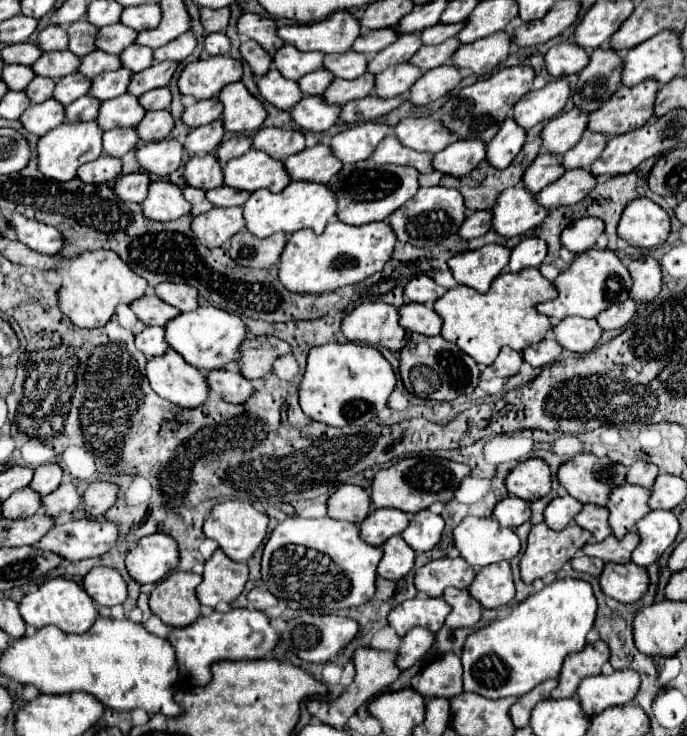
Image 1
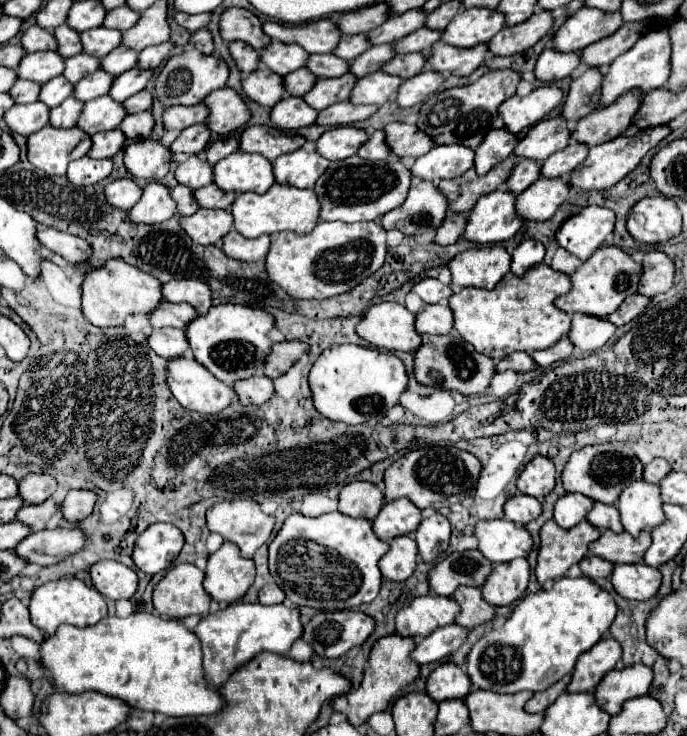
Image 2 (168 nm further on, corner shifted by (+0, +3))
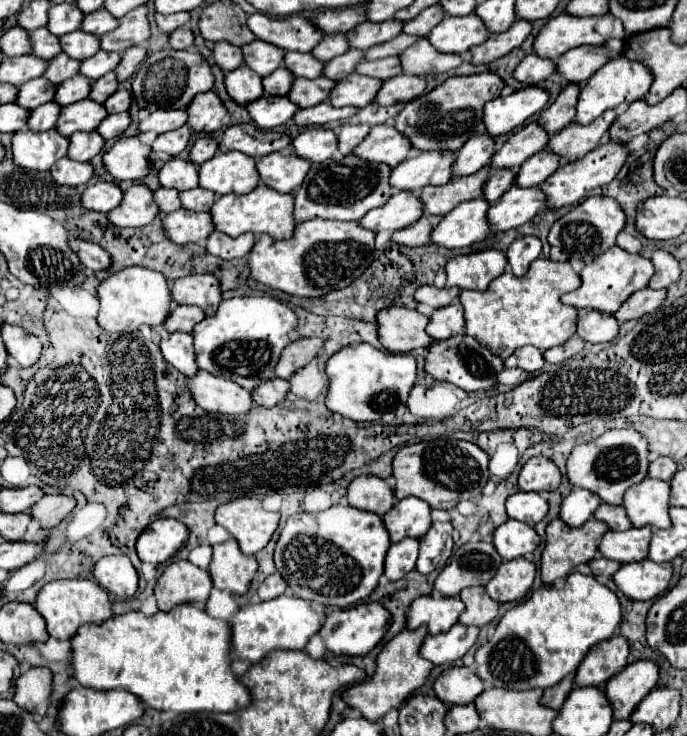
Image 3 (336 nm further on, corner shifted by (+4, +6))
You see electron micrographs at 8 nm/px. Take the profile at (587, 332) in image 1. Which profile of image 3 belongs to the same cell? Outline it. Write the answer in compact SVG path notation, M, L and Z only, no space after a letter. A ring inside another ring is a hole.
M579 309L577 335L587 343L613 341L619 333L619 323L613 315L595 309Z

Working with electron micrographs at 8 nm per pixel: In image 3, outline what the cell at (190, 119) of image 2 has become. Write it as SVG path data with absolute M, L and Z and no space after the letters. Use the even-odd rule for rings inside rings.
M157 109L155 113L151 113L149 117L145 117L145 119L139 121L139 131L141 133L145 133L145 131L167 133L167 131L183 127L185 125L185 117L187 117L187 113L183 109L177 109L177 111Z

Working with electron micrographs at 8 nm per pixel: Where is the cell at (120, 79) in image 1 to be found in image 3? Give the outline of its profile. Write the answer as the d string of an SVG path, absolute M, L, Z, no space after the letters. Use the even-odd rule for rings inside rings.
M83 75L71 77L69 81L63 81L61 85L57 85L55 101L57 101L57 105L61 105L61 107L71 105L71 103L75 103L75 101L87 99L89 89L91 89L91 81L89 81L87 77L83 77Z

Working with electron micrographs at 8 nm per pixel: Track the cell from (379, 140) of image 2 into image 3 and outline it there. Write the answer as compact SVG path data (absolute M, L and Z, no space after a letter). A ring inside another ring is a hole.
M343 125L343 127L339 129L339 133L337 133L339 151L341 151L343 155L351 153L353 147L357 147L357 145L365 139L365 135L369 133L369 129L371 129L369 125Z

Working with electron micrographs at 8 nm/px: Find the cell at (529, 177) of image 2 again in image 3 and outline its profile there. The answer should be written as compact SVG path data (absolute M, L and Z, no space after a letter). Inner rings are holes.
M495 169L489 173L489 181L483 185L483 199L489 203L499 201L499 197L513 185L515 173L509 169Z

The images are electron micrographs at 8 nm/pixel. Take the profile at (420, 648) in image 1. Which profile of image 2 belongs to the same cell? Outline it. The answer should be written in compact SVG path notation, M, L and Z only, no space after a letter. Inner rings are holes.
M451 624L445 628L435 628L429 636L421 638L415 646L415 650L411 652L411 658L417 664L427 664L427 662L437 662L449 654L453 654L463 640L467 638L467 630Z

